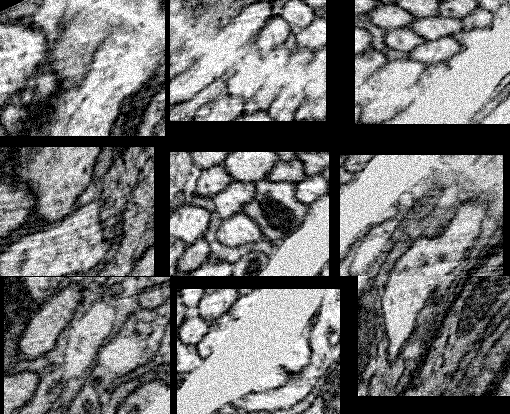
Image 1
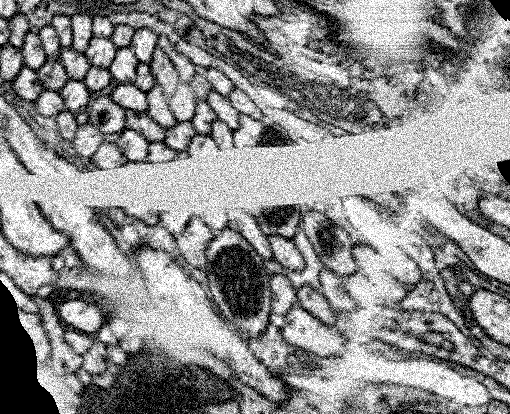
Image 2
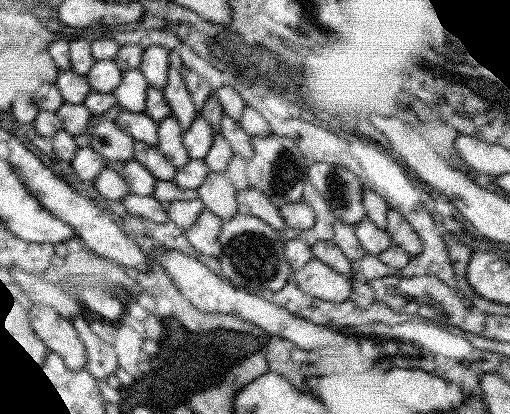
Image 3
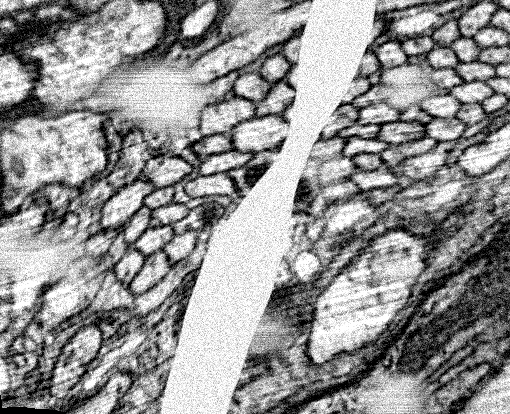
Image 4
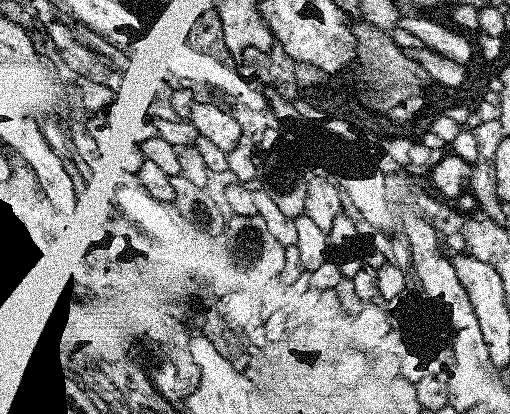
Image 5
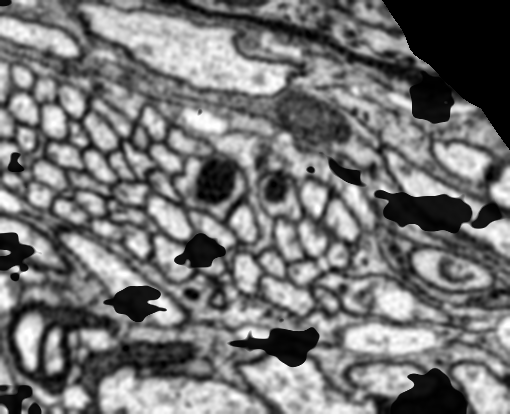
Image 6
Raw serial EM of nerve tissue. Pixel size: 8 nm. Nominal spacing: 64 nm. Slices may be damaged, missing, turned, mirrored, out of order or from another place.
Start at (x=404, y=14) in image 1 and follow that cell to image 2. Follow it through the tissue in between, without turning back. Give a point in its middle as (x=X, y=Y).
(x=76, y=98)

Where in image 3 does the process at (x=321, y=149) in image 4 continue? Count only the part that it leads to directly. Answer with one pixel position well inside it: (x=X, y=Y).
(x=236, y=171)

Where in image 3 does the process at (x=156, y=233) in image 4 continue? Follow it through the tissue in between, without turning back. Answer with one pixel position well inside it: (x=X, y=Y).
(x=374, y=240)

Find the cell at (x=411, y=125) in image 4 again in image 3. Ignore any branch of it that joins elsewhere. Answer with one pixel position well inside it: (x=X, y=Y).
(x=181, y=100)

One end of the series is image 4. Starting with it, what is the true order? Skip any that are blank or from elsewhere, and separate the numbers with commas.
4, 1, 6, 5, 2, 3

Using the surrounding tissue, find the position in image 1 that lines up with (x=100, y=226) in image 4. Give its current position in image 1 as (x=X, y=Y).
(x=151, y=284)

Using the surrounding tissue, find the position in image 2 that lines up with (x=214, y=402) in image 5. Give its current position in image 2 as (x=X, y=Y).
(x=252, y=10)

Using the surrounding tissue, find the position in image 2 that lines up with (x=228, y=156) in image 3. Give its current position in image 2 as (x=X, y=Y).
(x=217, y=123)

